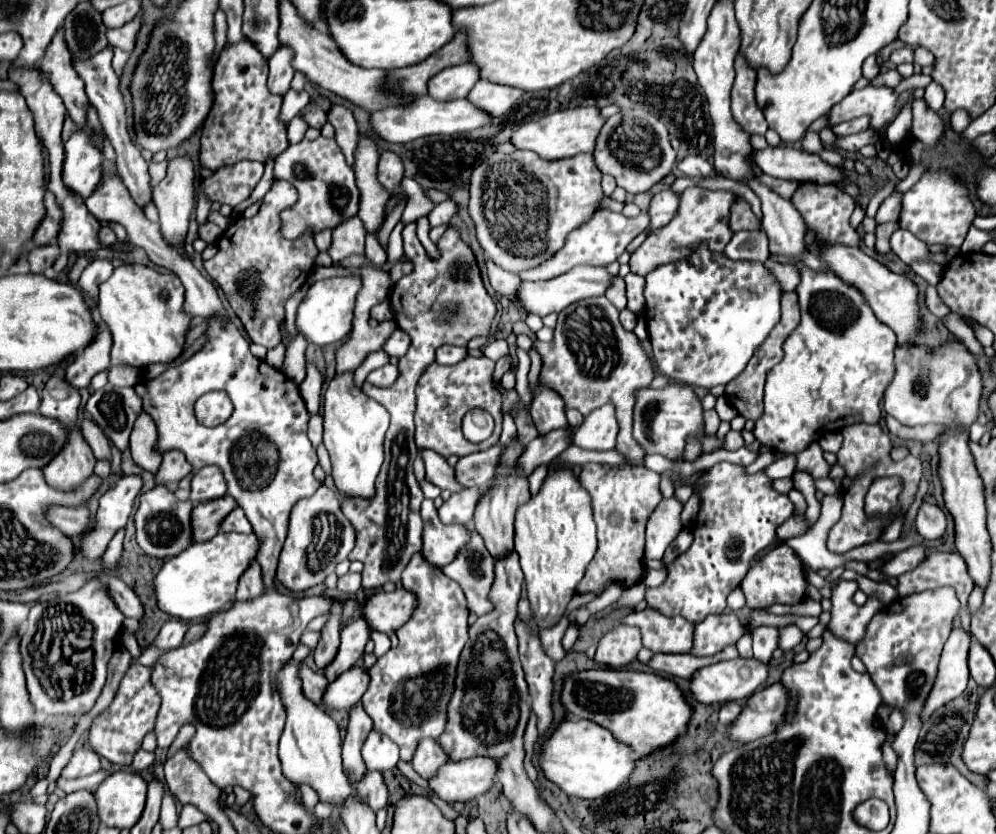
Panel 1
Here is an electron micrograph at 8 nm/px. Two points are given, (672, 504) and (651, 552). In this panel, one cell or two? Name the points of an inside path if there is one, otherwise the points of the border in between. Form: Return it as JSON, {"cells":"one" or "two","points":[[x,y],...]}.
{"cells":"one","points":[[653,550]]}

